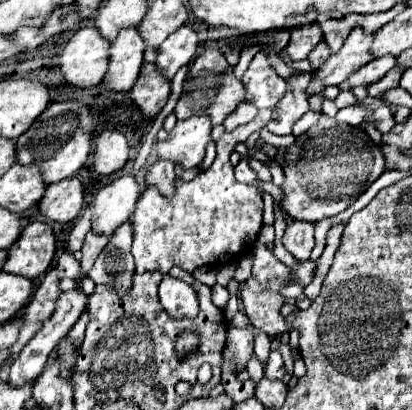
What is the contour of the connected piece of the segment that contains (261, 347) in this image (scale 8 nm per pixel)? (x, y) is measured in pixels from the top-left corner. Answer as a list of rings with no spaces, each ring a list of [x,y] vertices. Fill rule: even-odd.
[[[251,327],[251,331],[253,331],[253,337],[255,337],[255,349],[253,349],[253,353],[257,355],[257,359],[261,363],[267,363],[269,353],[271,353],[271,337],[265,331],[257,329],[257,327]]]

